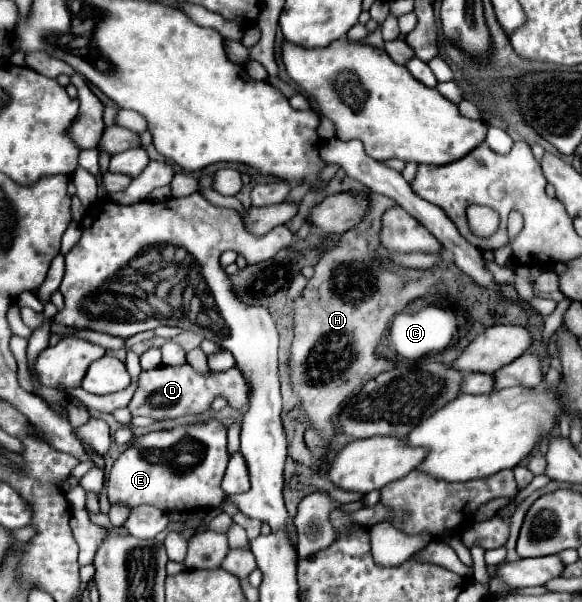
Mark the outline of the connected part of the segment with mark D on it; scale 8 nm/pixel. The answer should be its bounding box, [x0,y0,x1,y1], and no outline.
[128,363,248,421]

